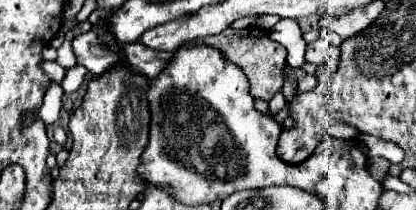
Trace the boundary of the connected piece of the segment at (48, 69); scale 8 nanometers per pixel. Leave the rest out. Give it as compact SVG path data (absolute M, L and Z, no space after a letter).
M43 61L43 67L41 69L45 71L45 75L49 75L57 83L61 83L61 79L65 75L65 69L59 63L55 63L55 61Z

